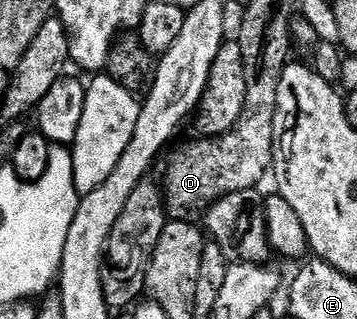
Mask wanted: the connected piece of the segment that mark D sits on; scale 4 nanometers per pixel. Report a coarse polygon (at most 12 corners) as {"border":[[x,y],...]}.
{"border":[[245,58],[248,109],[166,170],[175,219],[253,190],[276,162],[278,81]]}

